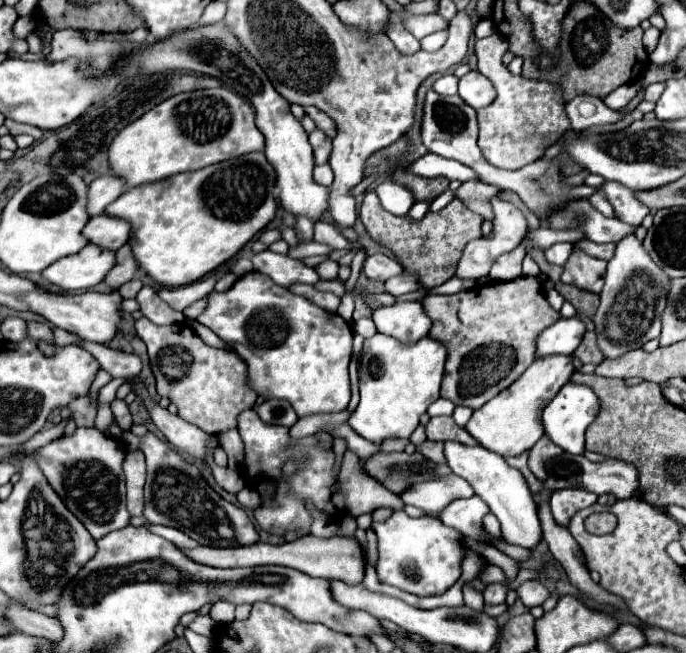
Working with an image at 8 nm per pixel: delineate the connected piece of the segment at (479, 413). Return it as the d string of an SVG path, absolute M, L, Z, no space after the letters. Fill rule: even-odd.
M551 355L547 359L537 359L527 367L527 371L505 391L485 403L481 409L475 409L465 431L485 449L499 453L503 457L513 457L529 451L537 439L543 435L541 413L545 405L557 395L557 391L569 381L573 373L571 357Z

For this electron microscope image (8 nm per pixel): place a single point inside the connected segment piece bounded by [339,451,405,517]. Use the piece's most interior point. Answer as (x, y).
(362, 495)

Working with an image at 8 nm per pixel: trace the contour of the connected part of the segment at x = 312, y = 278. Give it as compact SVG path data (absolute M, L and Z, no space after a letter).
M261 251L261 253L253 255L253 269L269 275L281 287L319 281L319 275L313 267L307 267L301 261L295 261L287 255L279 255L273 251Z

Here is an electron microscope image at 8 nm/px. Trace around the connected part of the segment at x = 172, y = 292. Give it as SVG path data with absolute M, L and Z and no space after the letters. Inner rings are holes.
M222 267L211 273L211 275L201 279L201 281L197 281L197 283L191 283L191 285L185 285L185 287L177 287L177 289L161 289L159 291L159 297L169 307L173 307L177 311L183 311L193 301L203 299L207 293L211 293L213 287L215 287L215 283L217 283L217 279L228 271L228 268L224 269Z

